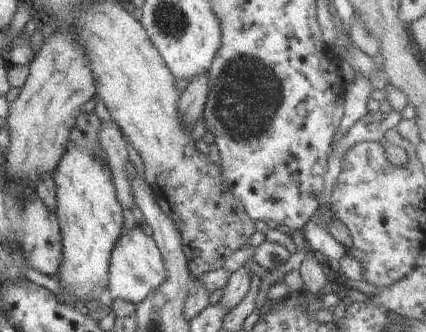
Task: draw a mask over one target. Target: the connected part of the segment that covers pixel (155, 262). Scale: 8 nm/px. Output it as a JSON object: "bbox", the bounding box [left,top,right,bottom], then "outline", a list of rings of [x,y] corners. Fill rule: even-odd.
{"bbox":[107,224,167,306],"outline":[[[137,224],[115,241],[110,256],[107,288],[108,299],[122,298],[137,306],[149,293],[163,284],[167,274],[161,251],[157,248],[156,242],[147,236],[139,225]]]}

